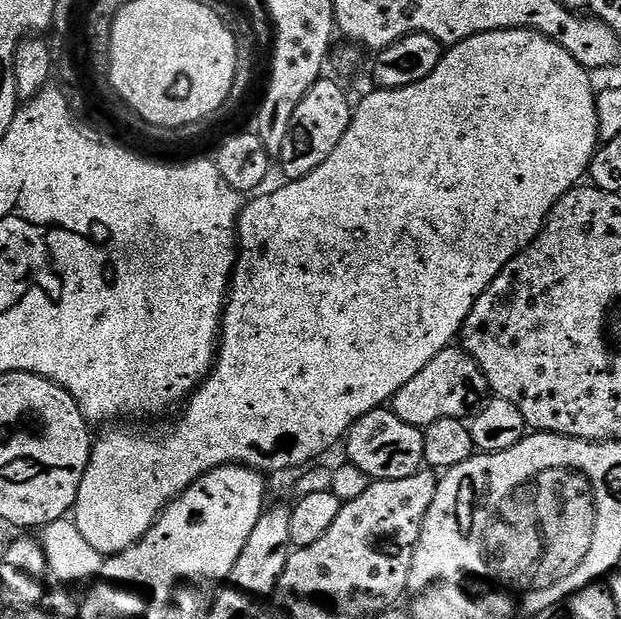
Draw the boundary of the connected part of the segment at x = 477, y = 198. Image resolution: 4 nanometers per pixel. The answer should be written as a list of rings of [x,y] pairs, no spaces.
[[[502,29],[501,31],[485,31],[481,35],[473,35],[461,43],[450,46],[444,52],[441,63],[437,63],[437,67],[433,67],[433,72],[425,75],[425,79],[421,79],[421,83],[409,83],[409,87],[397,87],[396,89],[376,88],[375,93],[371,93],[368,97],[363,97],[360,101],[357,101],[351,114],[349,131],[345,131],[345,135],[341,135],[341,143],[337,143],[336,149],[333,150],[333,155],[329,155],[329,159],[325,159],[325,163],[321,163],[321,167],[309,171],[309,175],[305,175],[301,179],[283,183],[280,189],[275,189],[272,193],[267,193],[268,191],[260,192],[248,200],[252,200],[248,205],[246,202],[242,206],[237,226],[238,253],[235,259],[235,268],[231,271],[227,304],[223,306],[223,324],[219,330],[219,347],[215,363],[211,366],[211,374],[187,398],[181,409],[183,414],[168,429],[155,429],[152,433],[142,433],[139,429],[111,429],[100,441],[98,438],[92,444],[91,458],[87,464],[85,475],[81,479],[81,487],[77,491],[77,499],[73,510],[73,520],[77,531],[81,531],[82,537],[95,550],[102,553],[104,558],[112,557],[114,553],[125,551],[125,547],[131,547],[133,543],[137,543],[149,531],[149,527],[153,527],[153,523],[163,512],[164,507],[177,495],[184,493],[197,478],[208,473],[211,469],[216,469],[222,465],[248,465],[251,469],[258,469],[264,475],[272,475],[271,473],[279,473],[282,469],[295,469],[298,465],[301,465],[300,467],[306,466],[308,463],[322,458],[319,456],[322,453],[329,452],[338,441],[340,444],[346,438],[347,430],[351,428],[354,421],[361,419],[369,411],[386,406],[388,402],[395,398],[397,391],[401,391],[401,387],[405,387],[405,383],[409,383],[409,379],[413,379],[413,375],[417,375],[417,371],[421,371],[421,367],[425,367],[425,363],[429,363],[429,359],[433,359],[443,349],[448,348],[454,342],[451,341],[454,337],[456,340],[460,336],[469,311],[473,311],[473,303],[477,303],[477,299],[489,287],[489,283],[493,283],[493,279],[497,274],[521,250],[531,244],[532,239],[543,229],[543,225],[551,213],[551,208],[570,189],[576,188],[582,182],[579,181],[582,177],[584,180],[585,174],[591,168],[591,160],[596,148],[600,144],[599,128],[597,127],[597,107],[595,106],[597,89],[596,86],[591,86],[591,77],[592,74],[584,69],[581,63],[577,63],[577,59],[573,59],[573,55],[569,55],[569,51],[565,51],[565,47],[553,43],[553,39],[549,39],[532,29]]]

